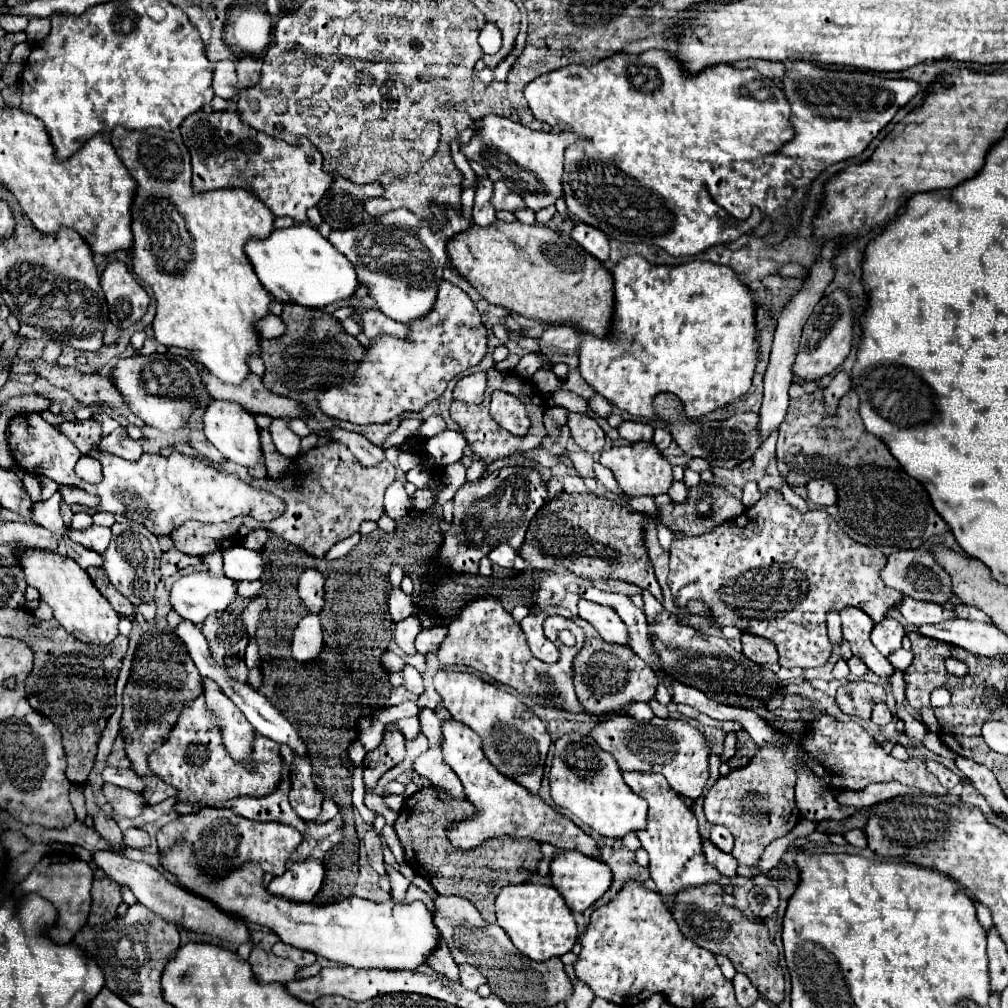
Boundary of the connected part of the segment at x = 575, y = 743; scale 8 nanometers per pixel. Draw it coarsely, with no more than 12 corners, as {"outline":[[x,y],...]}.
{"outline":[[572,732],[550,768],[554,804],[600,836],[642,830],[648,804],[616,760]]}

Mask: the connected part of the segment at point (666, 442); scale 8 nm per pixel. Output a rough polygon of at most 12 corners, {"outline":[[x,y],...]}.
{"outline":[[656,428],[652,442],[658,450],[666,450],[672,442],[670,432]]}

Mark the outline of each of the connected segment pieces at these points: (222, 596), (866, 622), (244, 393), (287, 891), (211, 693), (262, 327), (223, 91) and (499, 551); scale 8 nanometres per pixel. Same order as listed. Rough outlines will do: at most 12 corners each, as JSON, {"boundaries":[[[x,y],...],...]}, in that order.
{"boundaries":[[[218,564],[182,576],[170,604],[184,620],[202,624],[224,612],[236,582]],[[844,608],[844,640],[882,678],[894,668],[870,642],[874,624],[862,610]],[[206,368],[200,376],[212,398],[238,402],[250,414],[306,420],[296,402],[264,390],[248,374],[224,384]],[[306,858],[268,884],[276,896],[310,902],[324,864]],[[204,680],[208,708],[222,724],[232,758],[248,758],[254,730],[224,698],[216,682]],[[264,316],[254,332],[266,340],[284,330],[278,316]],[[232,60],[214,68],[214,94],[230,100],[236,94]],[[508,544],[488,554],[494,564],[512,570],[516,550]]]}

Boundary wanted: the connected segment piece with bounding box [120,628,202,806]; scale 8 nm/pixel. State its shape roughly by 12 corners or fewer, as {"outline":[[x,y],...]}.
{"outline":[[174,630],[140,636],[120,720],[150,806],[178,790],[148,766],[184,700],[202,694]]}

